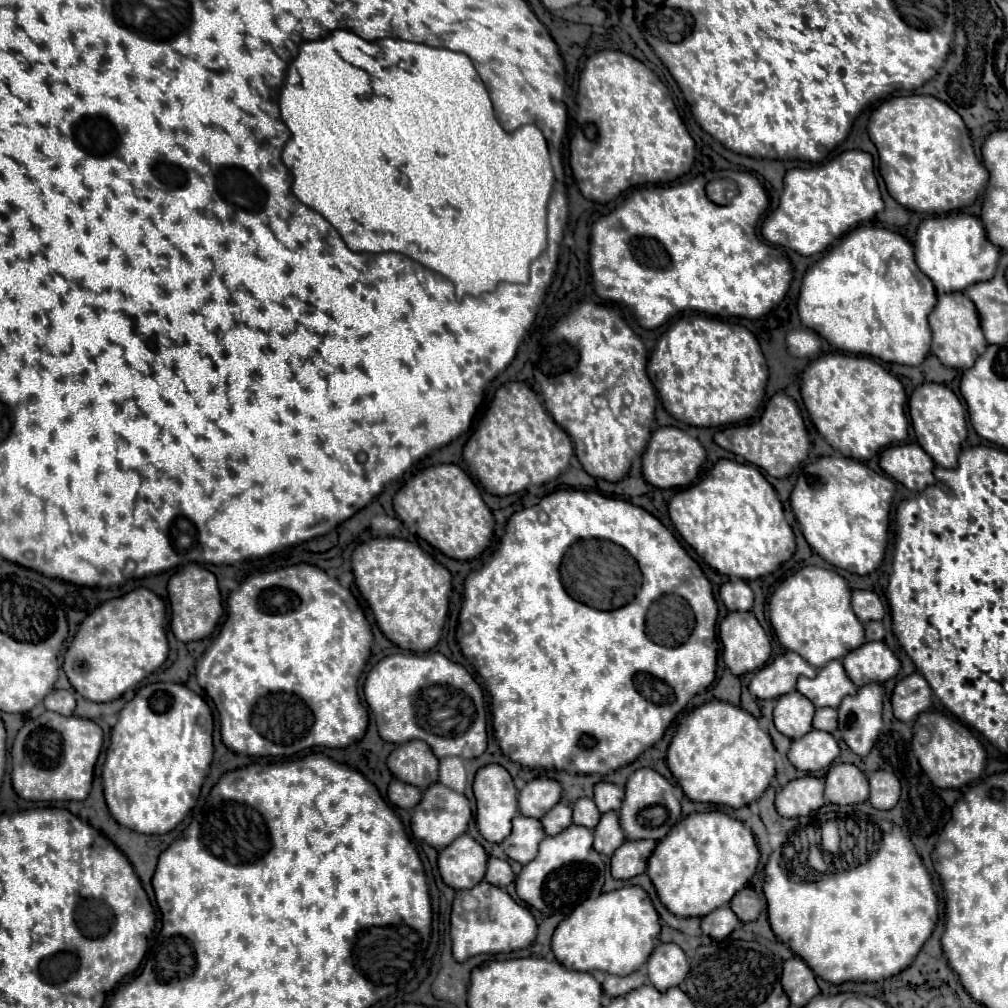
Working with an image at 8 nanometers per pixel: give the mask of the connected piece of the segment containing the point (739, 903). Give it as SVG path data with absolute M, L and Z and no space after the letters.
M747 886L739 894L735 894L735 898L731 900L731 910L735 910L741 922L753 922L763 910L763 900L755 894L751 886Z

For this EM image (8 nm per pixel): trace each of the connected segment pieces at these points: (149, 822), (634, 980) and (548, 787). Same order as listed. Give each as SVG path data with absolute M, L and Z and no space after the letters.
M155 682L155 684L149 684L149 686L143 686L137 690L135 698L131 702L125 704L125 708L119 712L119 720L117 724L113 726L111 730L111 744L109 744L109 750L107 750L107 756L105 756L105 764L103 764L103 788L105 788L105 800L107 800L107 806L111 810L111 814L115 816L115 820L135 832L141 832L141 834L165 834L169 830L173 830L185 816L187 812L195 806L197 798L199 798L199 792L201 792L201 784L207 776L207 772L210 770L212 758L213 758L213 710L209 708L209 704L199 696L195 694L193 690L189 690L185 684L175 684L175 682Z
M641 970L629 974L629 976L611 976L611 974L605 974L603 990L609 996L623 996L623 994L643 986L643 982L645 982L645 974Z
M533 778L519 792L519 812L531 818L543 818L561 800L561 790L561 784L553 778Z

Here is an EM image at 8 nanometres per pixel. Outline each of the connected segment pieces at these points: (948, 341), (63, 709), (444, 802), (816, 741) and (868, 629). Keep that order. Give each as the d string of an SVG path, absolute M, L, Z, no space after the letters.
M963 292L939 294L937 304L935 304L933 312L929 314L929 326L933 332L931 352L941 360L943 366L961 368L961 370L971 368L975 364L975 358L979 358L979 354L983 354L983 350L987 346L977 308Z
M53 690L47 694L47 698L43 700L43 706L47 710L55 710L57 714L63 716L71 716L75 710L75 696L69 690Z
M435 782L423 792L423 800L419 802L419 806L413 808L411 832L415 838L441 850L443 846L449 846L457 836L465 834L469 820L471 820L471 804L465 798L465 794L455 794L453 790L447 790L447 786L443 786L441 782Z
M811 730L803 738L793 740L787 756L795 768L803 772L817 772L831 766L839 754L841 750L833 734L823 730Z
M879 620L867 622L867 624L865 624L865 636L867 636L869 642L871 642L871 640L883 640L883 636L885 636L883 624L881 624Z

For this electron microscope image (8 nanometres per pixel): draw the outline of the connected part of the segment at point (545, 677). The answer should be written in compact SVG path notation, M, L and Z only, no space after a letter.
M556 490L553 494L542 497L539 504L515 512L505 526L505 536L501 538L501 546L497 548L497 552L491 555L483 568L473 570L465 578L465 592L463 592L463 606L461 606L461 614L459 614L457 642L459 642L465 658L473 664L477 674L481 674L485 680L485 686L491 694L495 736L499 738L501 750L513 762L519 762L525 768L557 768L557 770L567 770L567 772L601 774L603 776L611 770L631 764L641 752L645 752L649 746L653 746L657 740L661 740L665 728L687 706L687 702L695 694L705 690L716 679L717 659L721 651L717 630L718 614L719 608L717 608L717 602L713 597L711 584L705 578L703 570L685 552L685 548L677 542L677 538L653 514L649 514L647 510L643 510L627 500L609 497L599 491Z

